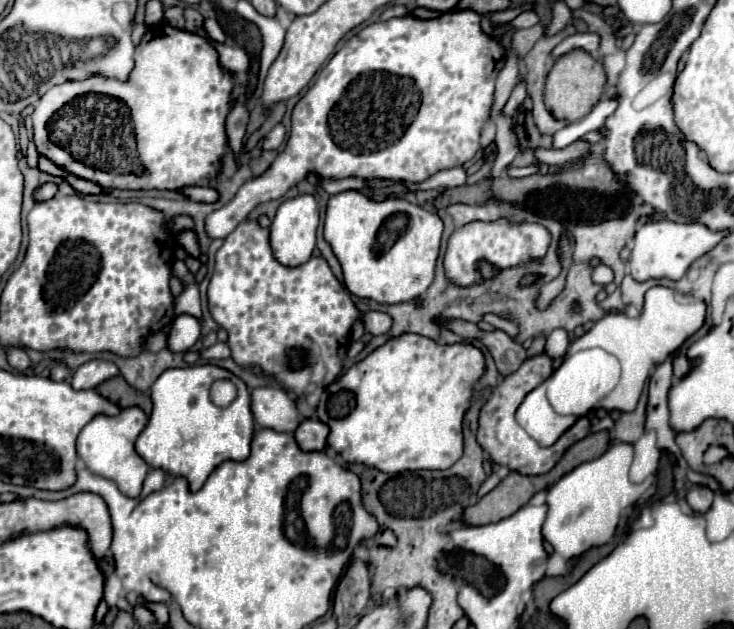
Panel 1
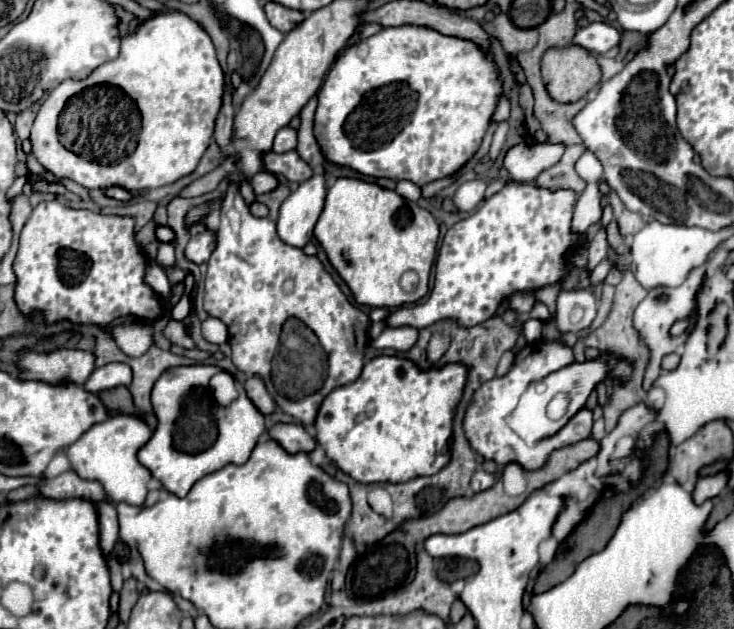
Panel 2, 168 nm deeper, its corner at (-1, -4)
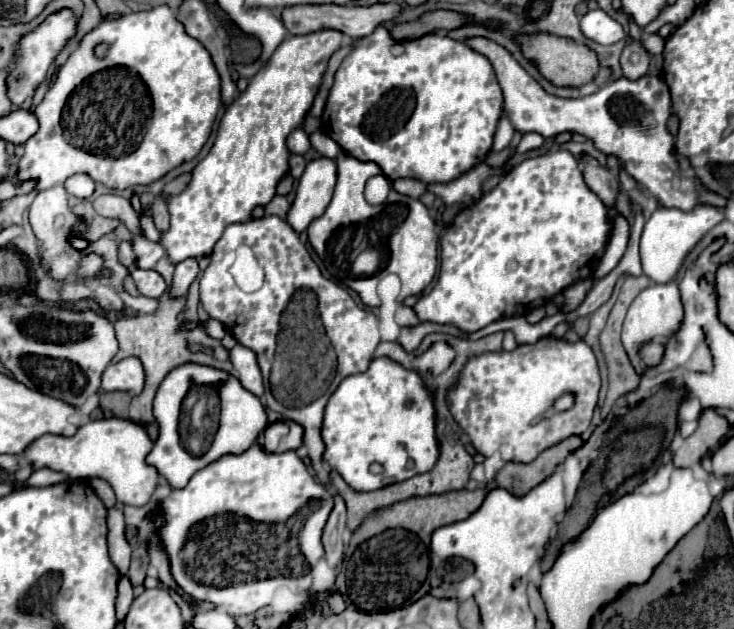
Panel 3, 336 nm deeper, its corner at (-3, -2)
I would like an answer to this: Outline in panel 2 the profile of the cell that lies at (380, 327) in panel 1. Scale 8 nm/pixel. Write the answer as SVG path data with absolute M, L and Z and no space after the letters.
M507 182L497 194L485 200L485 204L469 218L457 222L451 226L443 238L443 244L439 248L439 258L435 266L435 278L437 286L431 290L431 296L427 302L417 304L413 308L399 308L393 314L387 316L389 328L427 328L443 318L455 318L461 326L475 326L479 322L485 322L497 312L497 306L503 298L517 290L539 290L547 284L553 284L561 280L567 272L565 264L565 252L569 248L579 246L581 236L571 232L571 216L575 206L575 194L569 190L549 192L539 190L533 186L519 186L513 182Z

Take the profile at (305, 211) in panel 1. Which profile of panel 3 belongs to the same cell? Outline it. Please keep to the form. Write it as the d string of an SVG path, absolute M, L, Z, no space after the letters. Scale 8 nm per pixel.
M317 158L305 166L305 172L297 186L295 202L289 210L287 222L295 232L303 232L311 220L319 218L331 202L331 190L335 188L335 160Z

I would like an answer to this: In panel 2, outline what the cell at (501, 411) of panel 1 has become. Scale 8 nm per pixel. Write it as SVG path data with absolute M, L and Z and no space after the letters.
M537 340L533 344L527 344L515 356L513 368L503 378L493 378L489 382L481 384L481 388L475 392L473 402L471 402L471 406L469 406L467 414L465 414L465 420L463 420L463 430L465 430L465 436L467 436L469 444L471 444L471 448L477 450L485 460L493 460L499 466L507 466L509 462L517 462L525 470L537 470L537 468L543 468L547 464L553 450L559 450L559 448L565 448L569 444L575 444L579 440L589 438L593 420L591 420L591 412L587 408L579 410L555 436L551 436L547 440L541 440L535 446L527 446L505 422L507 416L515 410L515 406L519 402L519 396L527 390L527 386L531 382L543 380L551 372L557 372L557 370L561 370L563 366L567 366L571 362L575 362L573 352L563 342Z

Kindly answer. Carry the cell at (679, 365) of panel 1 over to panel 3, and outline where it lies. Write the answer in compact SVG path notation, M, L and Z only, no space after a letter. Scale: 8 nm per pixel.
M651 340L639 348L639 356L645 366L657 366L663 358L663 344L659 340Z

